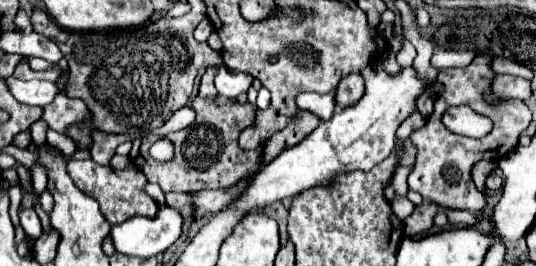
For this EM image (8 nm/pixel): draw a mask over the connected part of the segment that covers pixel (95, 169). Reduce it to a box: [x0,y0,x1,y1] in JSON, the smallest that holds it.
[73,159,157,225]

